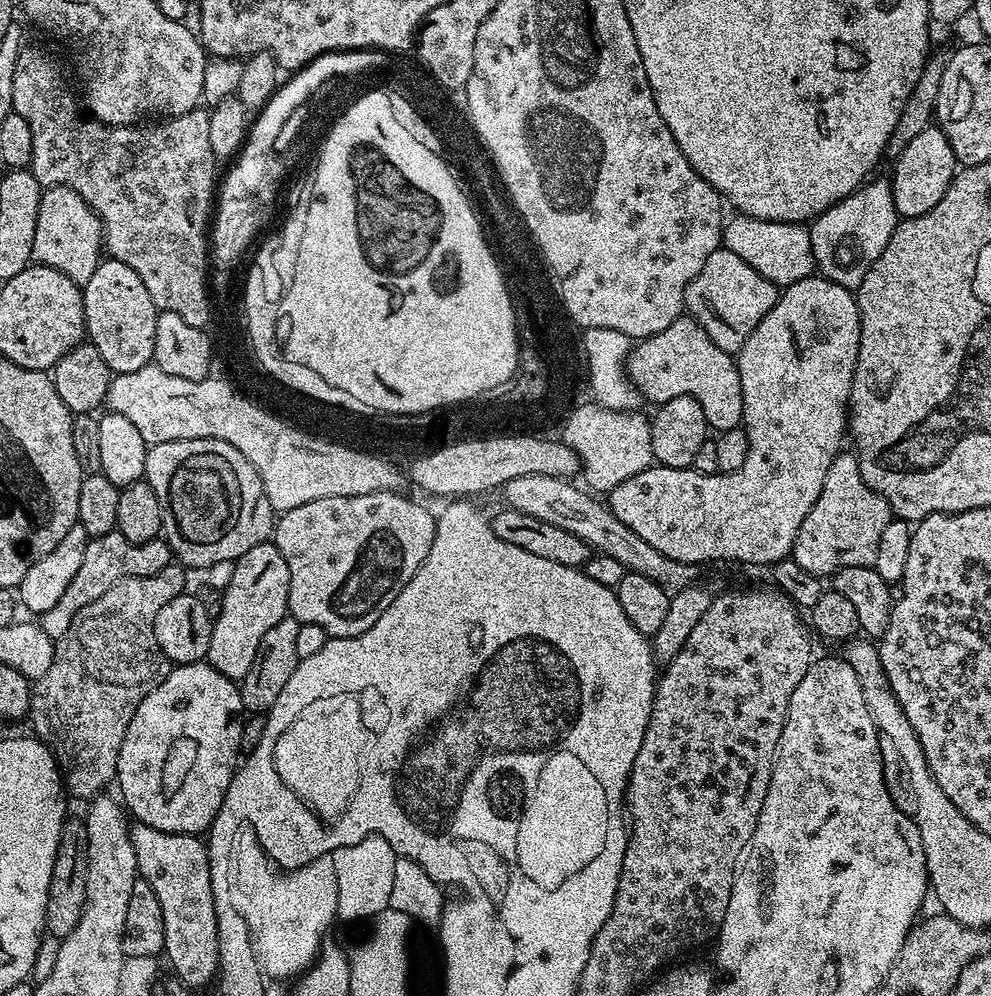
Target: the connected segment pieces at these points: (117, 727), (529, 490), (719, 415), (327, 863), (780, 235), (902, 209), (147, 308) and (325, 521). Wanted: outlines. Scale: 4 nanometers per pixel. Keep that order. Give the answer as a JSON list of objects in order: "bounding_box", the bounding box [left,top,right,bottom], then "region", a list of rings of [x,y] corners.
[{"bounding_box":[30,562,185,802],"region":[[[173,562],[162,570],[158,570],[158,574],[125,576],[122,582],[110,586],[110,590],[106,590],[106,594],[102,594],[102,598],[90,602],[90,606],[86,606],[86,610],[78,610],[78,618],[74,618],[74,622],[70,622],[70,630],[66,630],[66,634],[62,634],[62,638],[55,641],[53,662],[50,664],[49,670],[31,685],[30,721],[32,720],[33,728],[31,731],[36,739],[52,751],[69,797],[77,796],[78,799],[84,800],[83,802],[91,801],[107,789],[104,787],[108,783],[111,785],[115,781],[118,770],[118,754],[122,750],[122,738],[126,738],[126,726],[130,726],[130,718],[134,718],[134,710],[138,710],[138,702],[142,702],[142,698],[146,698],[146,694],[150,694],[150,690],[154,690],[154,686],[161,684],[168,676],[170,661],[164,657],[154,638],[154,618],[158,618],[158,610],[162,610],[162,606],[166,606],[166,602],[170,602],[170,598],[178,598],[185,591],[183,571],[185,572],[185,569],[179,563]]]},{"bounding_box":[502,474,693,590],"region":[[[530,474],[514,478],[504,485],[502,495],[508,499],[507,507],[530,514],[530,518],[542,518],[542,522],[551,522],[561,530],[570,530],[570,534],[582,538],[582,542],[586,542],[593,553],[614,558],[627,571],[642,574],[665,590],[679,590],[689,586],[693,579],[693,569],[689,565],[666,558],[666,554],[654,550],[654,546],[650,546],[650,542],[643,538],[638,538],[638,534],[634,534],[634,530],[630,530],[626,522],[618,522],[603,499],[597,498],[580,484],[581,489],[572,483],[576,482],[571,479],[559,480],[557,476],[546,474]]]},{"bounding_box":[626,314,743,433],"region":[[[681,314],[677,320],[670,322],[666,330],[639,341],[626,357],[626,371],[636,391],[645,401],[653,400],[653,405],[665,404],[670,402],[670,398],[679,396],[694,398],[698,406],[702,406],[702,414],[706,414],[709,429],[717,433],[735,428],[743,421],[742,382],[733,353],[722,350],[722,346],[714,346],[714,338],[710,338],[698,321],[687,314]]]},{"bounding_box":[227,826,338,980],"region":[[[244,826],[237,831],[232,843],[227,879],[230,881],[230,888],[232,884],[232,892],[230,891],[232,909],[246,922],[248,933],[252,936],[252,953],[261,973],[268,978],[277,976],[278,979],[284,980],[287,976],[299,977],[309,969],[321,953],[328,927],[338,920],[338,881],[331,859],[320,856],[302,868],[278,870],[277,865],[265,854],[251,828]]]},{"bounding_box":[722,214,817,286],"region":[[[736,214],[725,223],[722,233],[722,244],[730,250],[730,254],[738,254],[746,266],[754,266],[762,278],[777,286],[787,286],[798,282],[802,278],[813,275],[817,271],[814,252],[811,249],[810,232],[804,224],[787,224],[786,222],[770,222],[759,220],[753,216]]]},{"bounding_box":[890,126,958,220],"region":[[[938,126],[922,130],[922,134],[917,134],[911,142],[906,142],[902,151],[895,153],[894,159],[896,165],[890,175],[894,206],[898,216],[905,220],[926,214],[926,210],[934,210],[958,171],[956,155],[954,150],[950,150],[950,138],[946,138]]]},{"bounding_box":[82,258,158,374],"region":[[[111,258],[101,259],[99,266],[82,285],[84,293],[84,331],[87,339],[102,354],[106,366],[113,374],[142,370],[153,363],[154,330],[158,309],[150,298],[150,290],[142,278],[126,266]]]},{"bounding_box":[274,492,436,638],"region":[[[400,492],[318,498],[283,513],[274,524],[274,543],[290,570],[290,615],[301,624],[322,626],[332,638],[357,636],[370,630],[382,618],[382,610],[402,594],[402,586],[414,578],[418,566],[430,554],[435,533],[436,516]]]}]

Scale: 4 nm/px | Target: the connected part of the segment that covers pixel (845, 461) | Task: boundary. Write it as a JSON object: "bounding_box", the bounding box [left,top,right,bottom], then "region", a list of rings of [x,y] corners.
{"bounding_box":[790,450,894,578],"region":[[[841,450],[830,462],[830,470],[826,470],[826,482],[822,482],[822,494],[818,494],[818,502],[806,514],[806,522],[798,530],[798,538],[794,542],[790,553],[791,559],[802,566],[802,570],[810,570],[810,574],[821,578],[831,577],[833,572],[846,566],[866,566],[872,567],[874,553],[878,551],[878,542],[882,535],[882,530],[894,519],[892,508],[887,500],[883,500],[878,493],[870,490],[862,478],[862,474],[856,465],[856,457],[851,451]]]}

